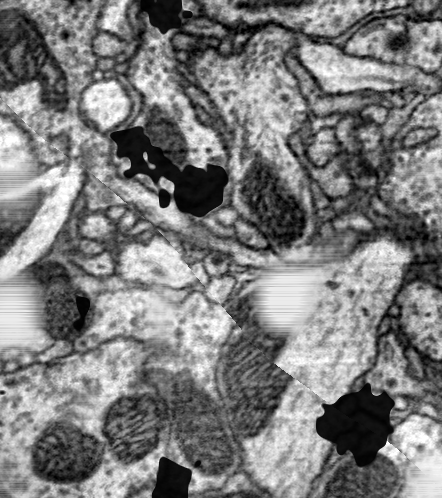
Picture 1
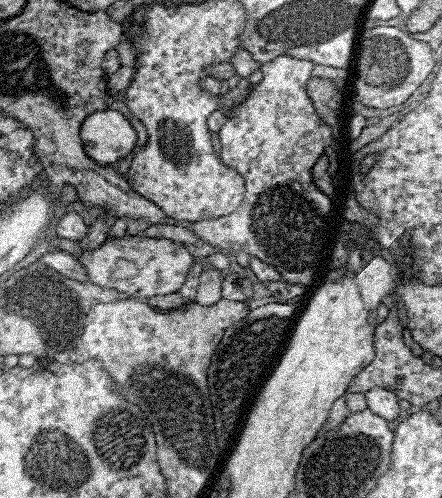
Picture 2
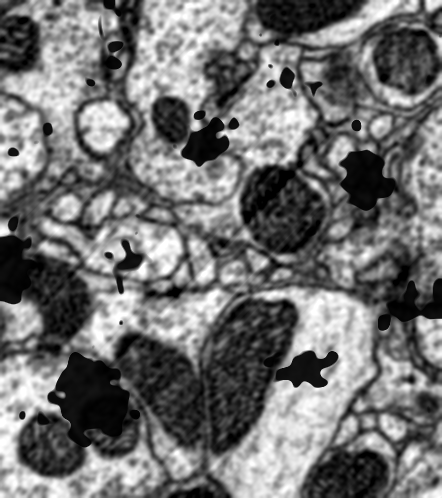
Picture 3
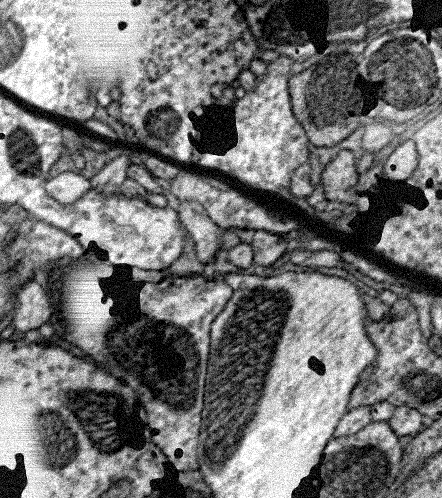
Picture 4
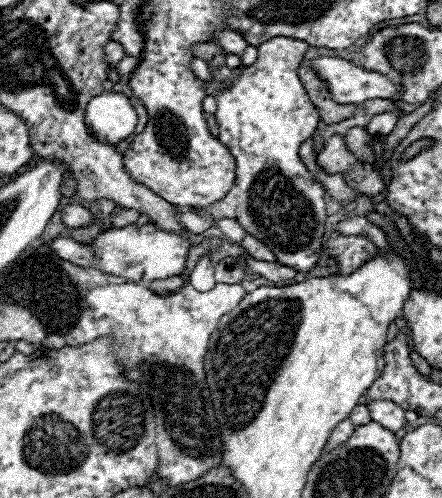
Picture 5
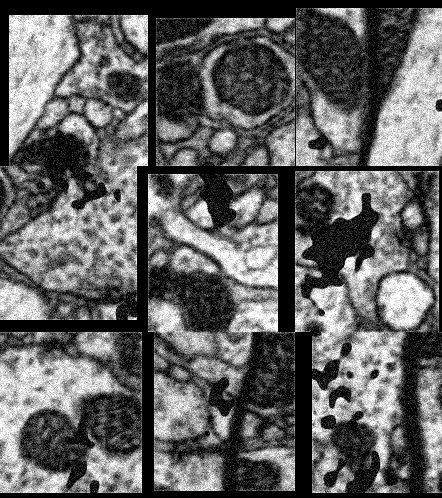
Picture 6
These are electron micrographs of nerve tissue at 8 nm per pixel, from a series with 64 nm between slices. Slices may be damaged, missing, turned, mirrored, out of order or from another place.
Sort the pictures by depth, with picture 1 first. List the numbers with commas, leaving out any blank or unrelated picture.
1, 5, 2, 3, 6, 4

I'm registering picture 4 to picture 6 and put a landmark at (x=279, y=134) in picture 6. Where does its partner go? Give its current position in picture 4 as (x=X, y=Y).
(x=426, y=128)

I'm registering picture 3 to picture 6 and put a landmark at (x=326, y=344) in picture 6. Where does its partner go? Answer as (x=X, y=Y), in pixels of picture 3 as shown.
(x=148, y=17)

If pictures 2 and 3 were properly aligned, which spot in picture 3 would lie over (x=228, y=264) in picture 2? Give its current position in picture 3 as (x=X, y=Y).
(x=222, y=248)

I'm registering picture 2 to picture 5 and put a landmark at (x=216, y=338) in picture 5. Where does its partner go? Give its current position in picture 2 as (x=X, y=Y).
(x=221, y=354)

